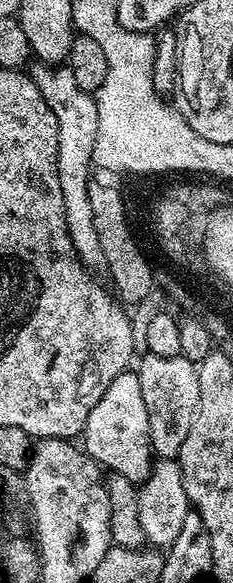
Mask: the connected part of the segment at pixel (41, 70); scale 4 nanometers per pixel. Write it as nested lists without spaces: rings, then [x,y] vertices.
[[[36,62],[31,65],[30,75],[42,98],[46,98],[46,106],[50,106],[54,118],[58,118],[58,186],[62,186],[62,202],[66,206],[66,226],[70,230],[70,242],[74,242],[74,250],[89,272],[107,273],[106,254],[102,254],[102,246],[98,243],[88,189],[93,179],[91,154],[94,138],[97,137],[98,109],[95,106],[95,95],[82,90],[78,82],[74,82],[74,74],[67,66]]]

